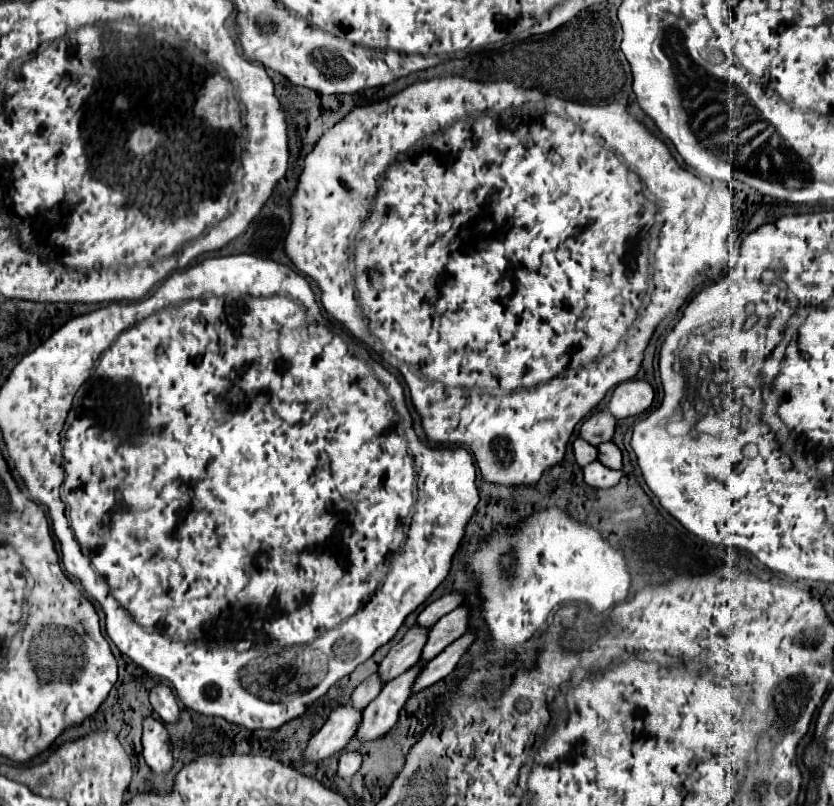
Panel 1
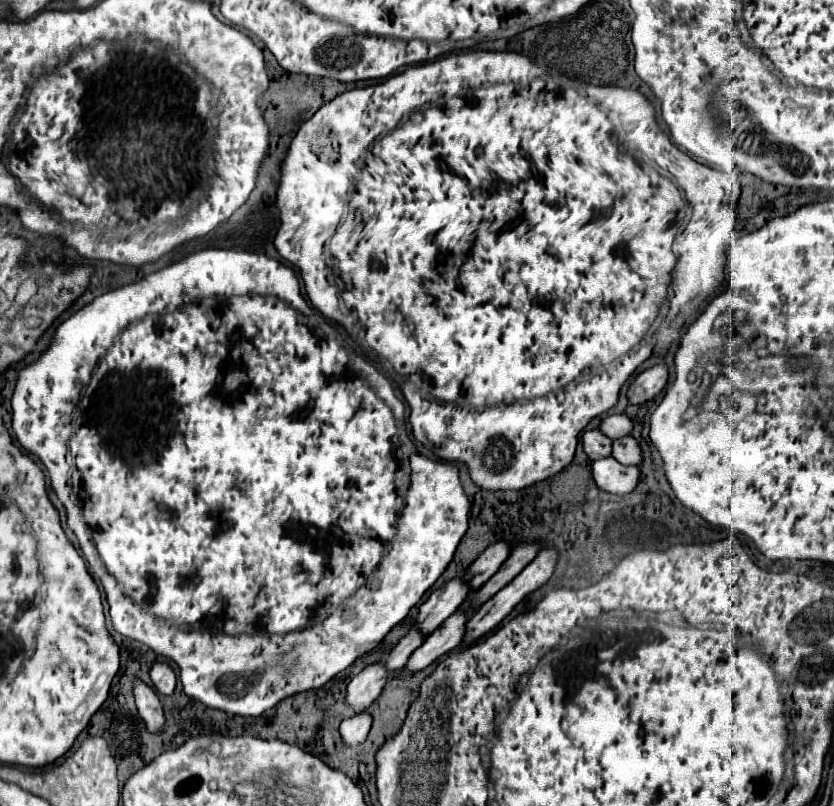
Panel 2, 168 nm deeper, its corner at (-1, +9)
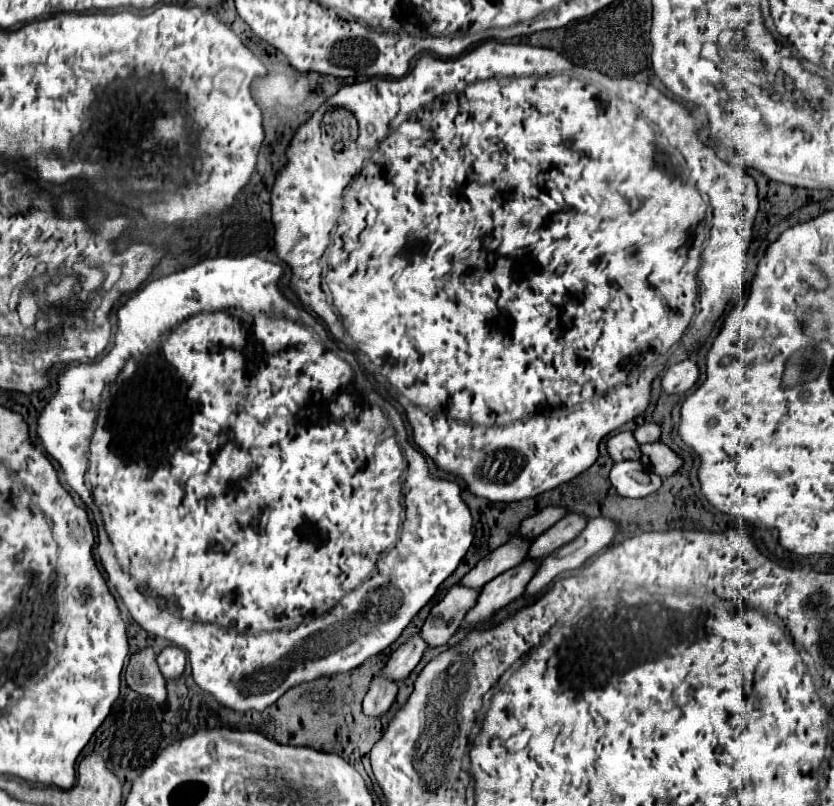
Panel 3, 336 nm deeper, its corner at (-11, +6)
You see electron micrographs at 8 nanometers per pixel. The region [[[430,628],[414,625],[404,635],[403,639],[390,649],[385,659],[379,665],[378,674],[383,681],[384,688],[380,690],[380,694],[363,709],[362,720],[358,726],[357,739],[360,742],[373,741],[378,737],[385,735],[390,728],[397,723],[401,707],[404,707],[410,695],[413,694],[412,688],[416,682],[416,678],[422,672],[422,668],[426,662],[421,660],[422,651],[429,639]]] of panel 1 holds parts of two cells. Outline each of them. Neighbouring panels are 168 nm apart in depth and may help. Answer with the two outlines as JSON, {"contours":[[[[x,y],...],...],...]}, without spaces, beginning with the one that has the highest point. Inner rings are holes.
{"contours":[[[[414,625],[403,639],[390,649],[379,665],[378,674],[383,684],[395,679],[421,660],[422,651],[429,639],[430,628]]],[[[423,660],[417,661],[416,665],[384,684],[376,699],[363,709],[362,720],[355,734],[360,742],[376,740],[396,725],[401,707],[413,694],[413,685],[425,665]]]]}

